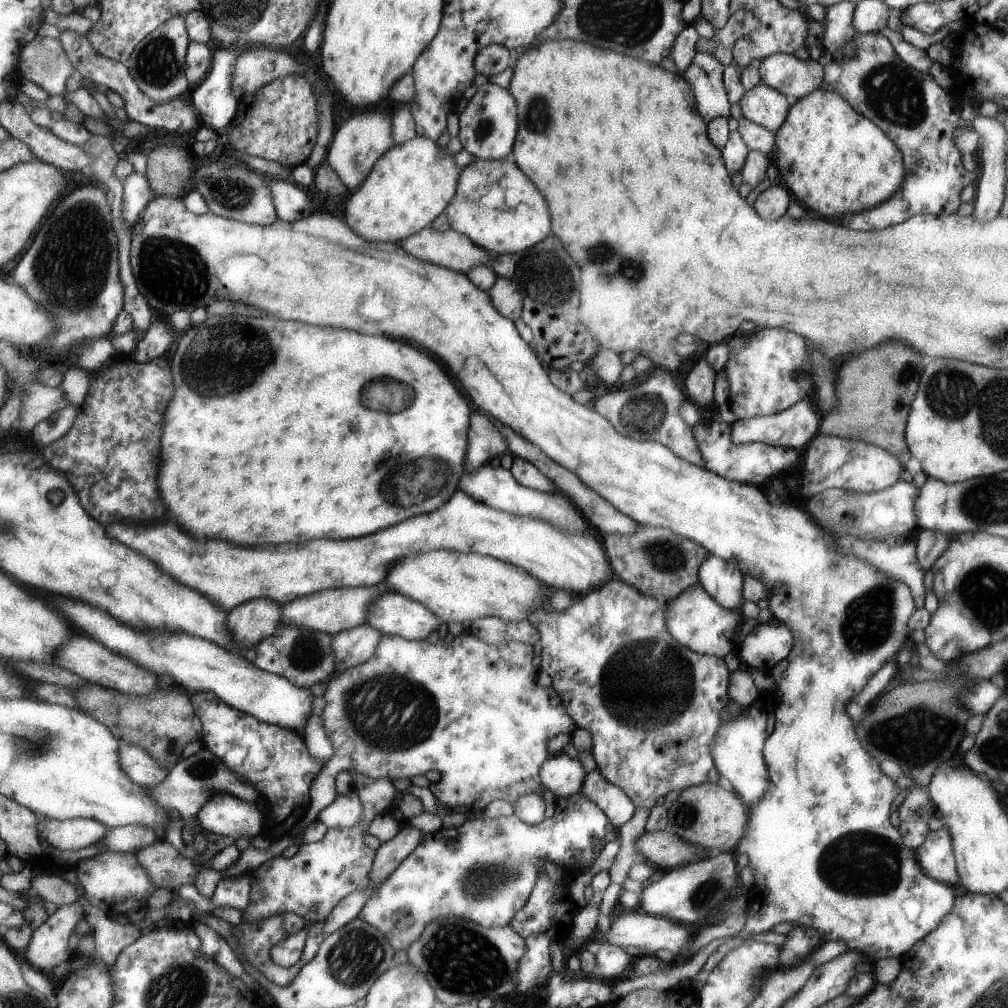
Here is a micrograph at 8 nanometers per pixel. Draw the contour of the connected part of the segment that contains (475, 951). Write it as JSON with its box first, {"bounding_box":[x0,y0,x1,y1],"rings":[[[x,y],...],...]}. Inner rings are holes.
{"bounding_box":[406,917,527,1007],"rings":[[[438,917],[440,920],[424,927],[419,936],[420,944],[411,944],[406,951],[410,962],[422,972],[428,972],[428,980],[436,984],[436,996],[440,1003],[453,1007],[460,1003],[478,1002],[484,997],[494,1000],[514,992],[519,960],[527,951],[527,942],[515,931],[506,927],[482,928],[474,922],[460,918]]]}

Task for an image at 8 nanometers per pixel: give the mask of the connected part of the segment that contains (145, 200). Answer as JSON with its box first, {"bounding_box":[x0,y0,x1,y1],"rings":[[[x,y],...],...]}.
{"bounding_box":[124,170,154,226],"rings":[[[134,170],[124,182],[124,218],[133,226],[140,220],[141,212],[153,199],[154,192],[147,175]]]}

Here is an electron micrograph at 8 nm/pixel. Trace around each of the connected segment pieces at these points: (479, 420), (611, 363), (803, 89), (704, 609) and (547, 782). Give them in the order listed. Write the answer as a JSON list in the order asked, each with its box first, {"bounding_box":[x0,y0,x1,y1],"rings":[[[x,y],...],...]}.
[{"bounding_box":[467,412,508,473],"rings":[[[472,412],[467,432],[467,469],[468,473],[486,465],[494,456],[502,456],[508,448],[507,440],[498,426],[494,426],[486,416]]]},{"bounding_box":[580,348,625,386],"rings":[[[600,348],[599,352],[588,365],[584,364],[580,378],[588,378],[588,374],[596,374],[606,386],[613,386],[619,382],[620,372],[625,365],[620,360],[620,354],[612,349]]]},{"bounding_box":[761,53,825,104],"rings":[[[774,53],[761,60],[761,82],[792,100],[792,104],[821,86],[825,68],[810,59],[806,62],[788,53]]]},{"bounding_box":[665,584,740,658],"rings":[[[700,584],[685,588],[674,600],[665,606],[669,631],[680,644],[686,645],[695,653],[724,658],[734,650],[736,630],[740,626],[740,614],[721,605]]]},{"bounding_box":[540,753,586,798],"rings":[[[565,753],[553,754],[540,768],[542,784],[551,790],[556,798],[580,793],[583,788],[586,772],[579,760]]]}]

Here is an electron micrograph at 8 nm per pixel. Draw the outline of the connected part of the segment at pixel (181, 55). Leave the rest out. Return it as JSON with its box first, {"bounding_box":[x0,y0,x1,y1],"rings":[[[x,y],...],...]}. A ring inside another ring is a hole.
{"bounding_box":[126,15,190,103],"rings":[[[174,15],[166,23],[160,24],[150,35],[144,39],[126,63],[134,78],[138,88],[151,98],[154,103],[163,103],[176,96],[184,94],[188,90],[188,80],[186,80],[185,56],[190,42],[184,15]]]}

